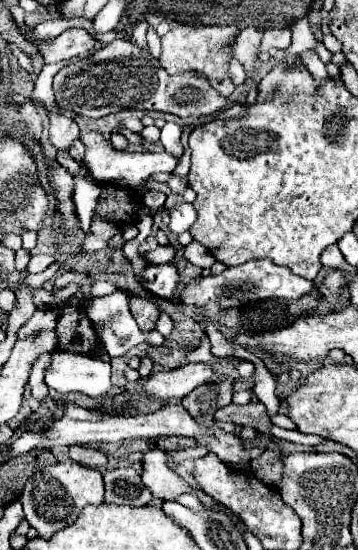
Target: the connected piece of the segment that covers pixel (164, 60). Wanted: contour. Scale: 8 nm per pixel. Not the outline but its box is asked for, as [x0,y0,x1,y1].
[160,25,238,97]

